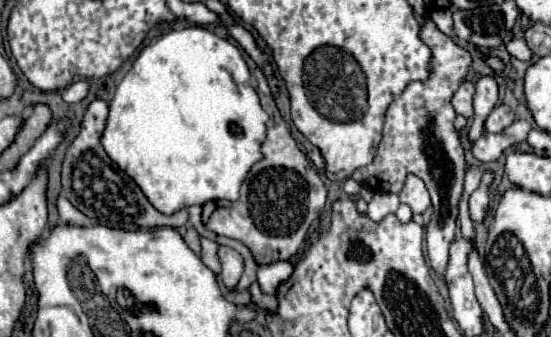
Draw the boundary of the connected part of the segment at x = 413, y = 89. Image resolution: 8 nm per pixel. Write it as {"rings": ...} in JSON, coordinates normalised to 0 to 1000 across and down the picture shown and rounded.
{"rings":[[[777,53],[762,83],[762,119],[784,148],[780,226],[773,243],[744,243],[737,267],[704,315],[693,421],[686,433],[682,469],[672,493],[646,504],[639,528],[675,570],[715,570],[715,576],[726,570],[740,516],[751,516],[770,534],[788,611],[780,677],[773,677],[777,766],[791,813],[806,819],[813,783],[813,736],[828,688],[831,599],[838,582],[838,546],[846,516],[842,439],[824,380],[828,332],[817,297],[824,267],[831,267],[831,255],[846,231],[849,202],[857,190],[857,166],[817,107],[802,101],[791,83],[791,71]]]}

